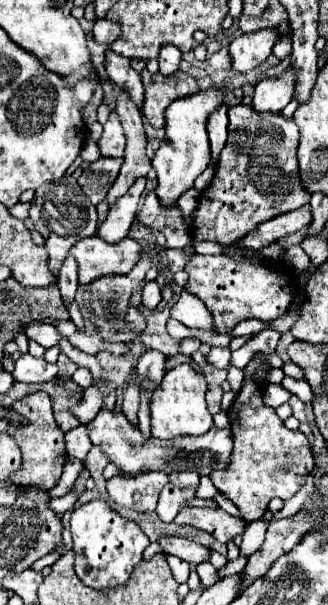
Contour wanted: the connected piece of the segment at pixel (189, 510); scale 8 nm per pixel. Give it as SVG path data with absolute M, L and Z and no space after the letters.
M186 507L176 515L174 519L176 525L190 525L196 529L202 529L210 535L214 535L220 543L228 543L236 535L240 535L246 527L244 521L228 515L226 511L212 511L212 509L202 509L202 507Z

